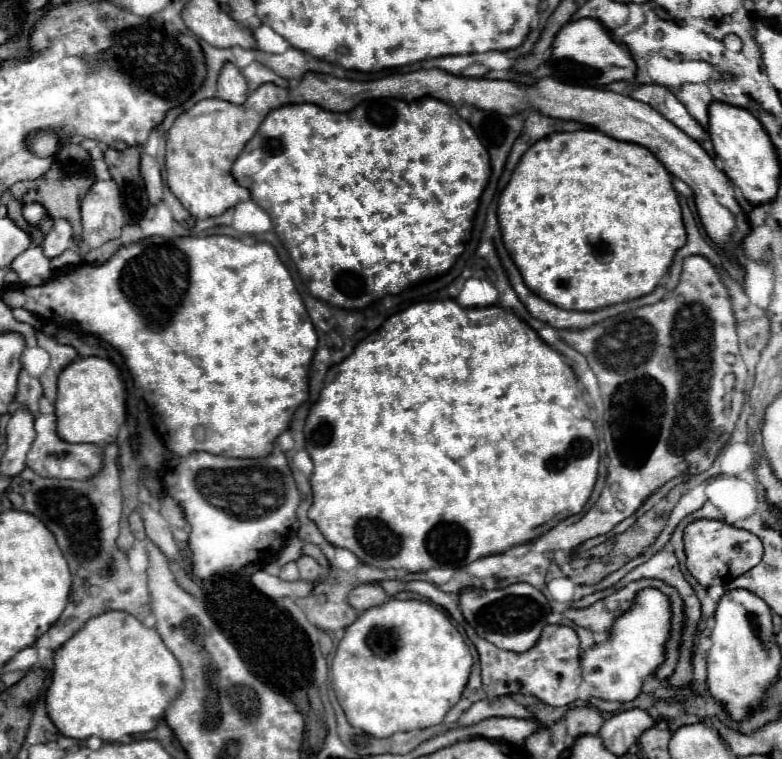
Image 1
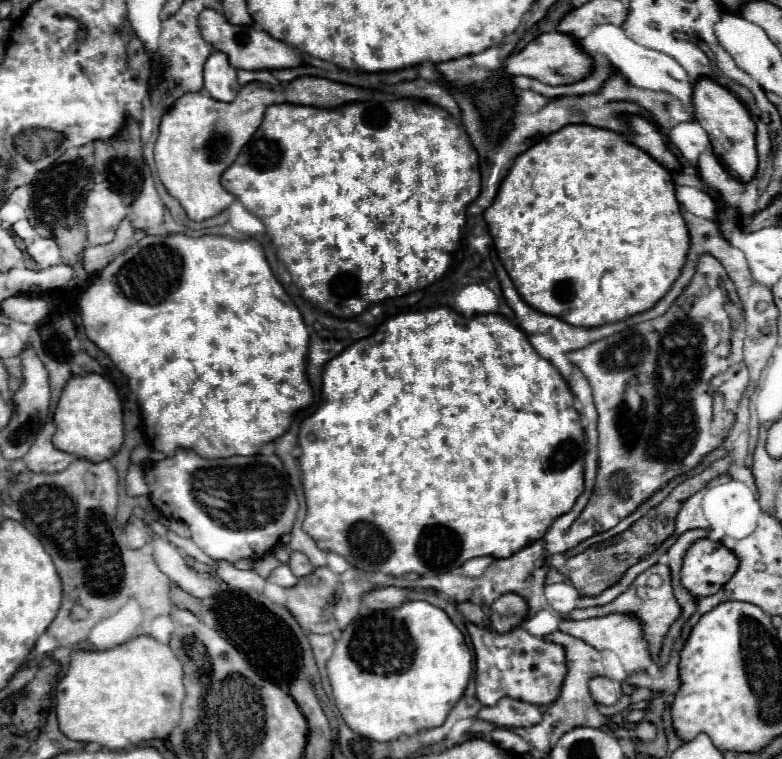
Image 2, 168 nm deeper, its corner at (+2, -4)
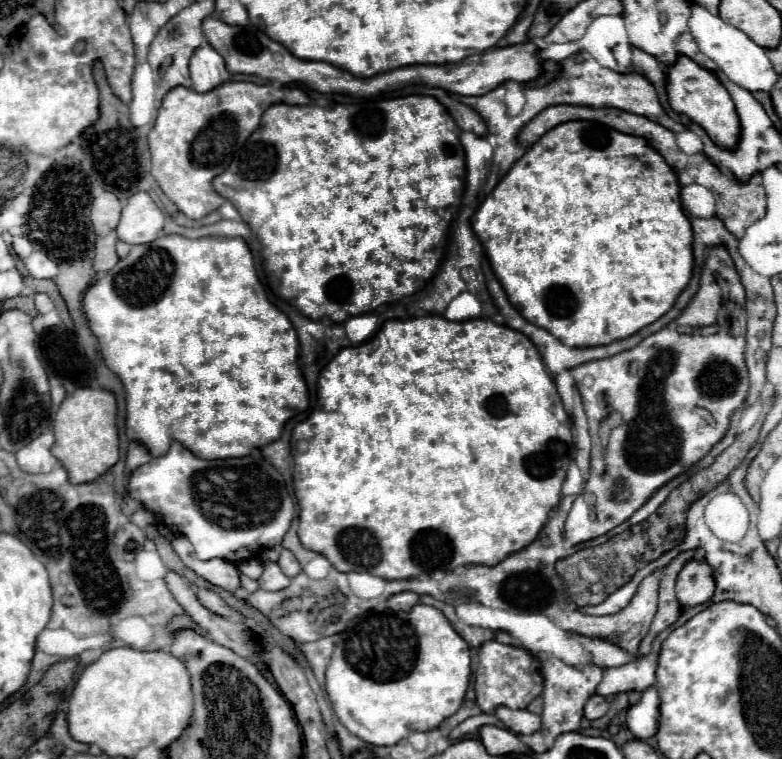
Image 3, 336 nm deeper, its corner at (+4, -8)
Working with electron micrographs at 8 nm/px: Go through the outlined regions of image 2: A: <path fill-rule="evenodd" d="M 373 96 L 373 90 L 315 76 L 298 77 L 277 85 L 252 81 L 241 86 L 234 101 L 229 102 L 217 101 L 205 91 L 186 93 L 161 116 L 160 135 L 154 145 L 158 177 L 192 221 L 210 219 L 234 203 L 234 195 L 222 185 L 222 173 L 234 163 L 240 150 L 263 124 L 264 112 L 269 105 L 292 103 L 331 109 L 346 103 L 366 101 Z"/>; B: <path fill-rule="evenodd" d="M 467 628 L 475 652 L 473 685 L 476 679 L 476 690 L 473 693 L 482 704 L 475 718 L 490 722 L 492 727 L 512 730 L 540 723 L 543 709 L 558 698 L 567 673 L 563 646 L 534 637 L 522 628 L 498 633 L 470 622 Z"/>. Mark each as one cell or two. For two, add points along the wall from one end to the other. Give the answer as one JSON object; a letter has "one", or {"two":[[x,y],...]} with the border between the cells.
{"A":"one","B":{"two":[[482,706],[494,704],[504,696],[511,696],[536,704],[542,709]]}}

